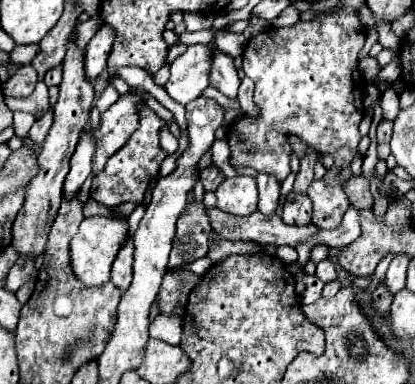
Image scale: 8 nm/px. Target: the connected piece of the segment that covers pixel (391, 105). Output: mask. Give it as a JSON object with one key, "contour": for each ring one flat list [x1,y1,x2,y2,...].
{"contour":[[385,89,381,95,381,109,383,109,383,119,393,121,399,113,399,93,395,89]]}

